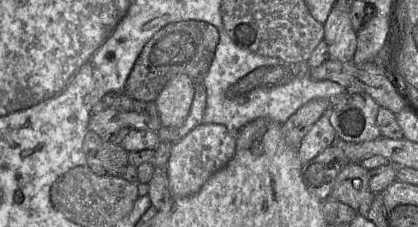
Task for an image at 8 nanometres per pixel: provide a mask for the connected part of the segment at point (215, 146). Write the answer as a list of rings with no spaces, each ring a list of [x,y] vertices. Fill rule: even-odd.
[[[200,124],[182,139],[171,145],[170,158],[166,165],[170,193],[174,198],[194,195],[219,170],[233,158],[237,132],[220,124]]]

